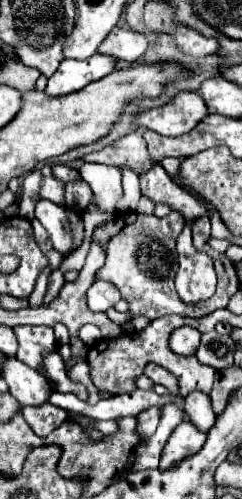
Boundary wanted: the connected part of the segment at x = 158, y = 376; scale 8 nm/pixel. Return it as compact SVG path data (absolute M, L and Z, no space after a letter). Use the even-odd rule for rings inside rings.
M149 362L147 366L145 366L145 376L149 376L155 384L163 384L165 388L169 388L169 392L171 392L171 396L177 396L177 392L179 392L179 386L177 386L177 378L167 370L167 368L163 368L163 366L157 366L157 364L153 364L153 362Z

